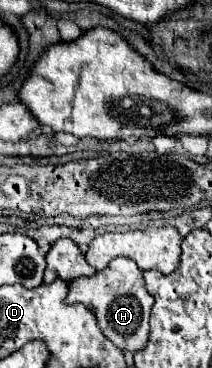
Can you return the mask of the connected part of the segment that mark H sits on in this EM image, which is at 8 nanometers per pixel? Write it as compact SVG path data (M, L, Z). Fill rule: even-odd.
M114 258L110 264L92 274L92 276L78 276L68 284L68 304L84 304L88 306L94 316L100 332L122 352L140 352L148 344L148 334L150 334L150 308L154 304L154 298L146 292L144 288L144 278L142 270L136 268L132 260L126 258Z

